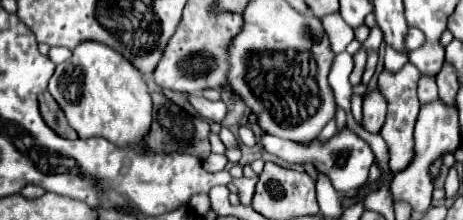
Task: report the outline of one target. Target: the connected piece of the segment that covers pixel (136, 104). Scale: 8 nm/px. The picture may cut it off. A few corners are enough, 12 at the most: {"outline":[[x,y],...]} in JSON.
{"outline":[[82,43],[48,91],[82,139],[140,145],[146,77]]}

